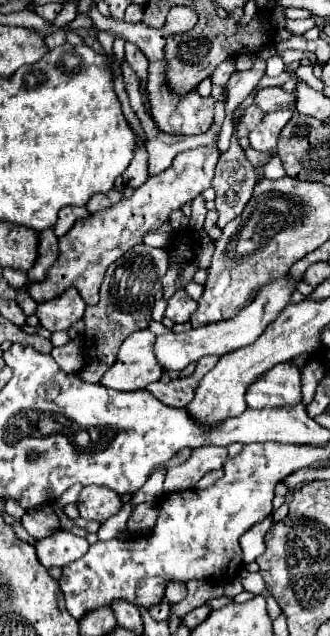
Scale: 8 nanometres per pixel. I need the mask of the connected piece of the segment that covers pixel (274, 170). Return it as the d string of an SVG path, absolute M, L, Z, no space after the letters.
M278 156L270 158L270 162L264 166L264 176L270 178L270 180L276 180L276 178L284 178L286 176L286 172L284 172L282 162L280 162Z

